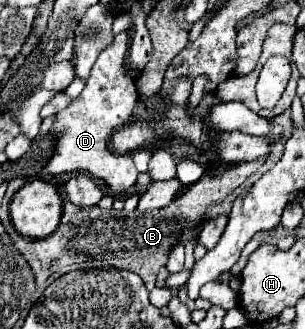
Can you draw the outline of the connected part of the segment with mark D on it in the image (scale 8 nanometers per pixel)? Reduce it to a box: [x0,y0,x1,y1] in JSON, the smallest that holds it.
[47,32,137,194]

